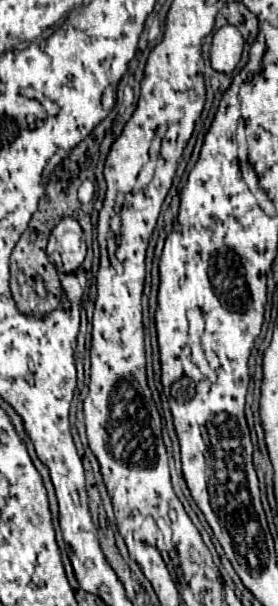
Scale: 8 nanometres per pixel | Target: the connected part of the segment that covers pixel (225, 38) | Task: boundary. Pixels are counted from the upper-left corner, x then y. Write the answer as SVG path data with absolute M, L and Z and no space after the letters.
M224 25L214 33L212 39L212 49L210 49L210 59L212 59L212 69L220 73L232 73L242 57L244 49L244 39L234 25Z

